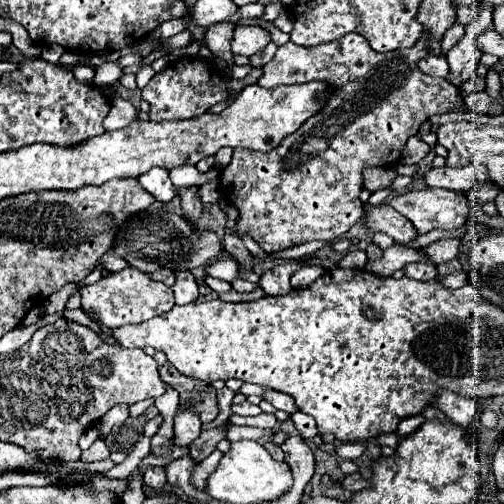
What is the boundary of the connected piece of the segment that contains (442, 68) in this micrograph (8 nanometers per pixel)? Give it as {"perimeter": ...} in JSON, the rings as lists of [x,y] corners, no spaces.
{"perimeter":[[[424,57],[418,61],[418,69],[434,77],[446,77],[450,70],[448,61],[444,57]]]}

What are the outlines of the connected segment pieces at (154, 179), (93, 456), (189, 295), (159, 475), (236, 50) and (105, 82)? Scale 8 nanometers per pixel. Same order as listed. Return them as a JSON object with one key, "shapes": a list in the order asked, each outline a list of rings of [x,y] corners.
{"shapes":[[[[156,167],[156,169],[152,169],[152,171],[144,173],[144,175],[140,175],[138,181],[140,181],[140,185],[142,185],[148,193],[152,193],[152,195],[156,197],[156,201],[160,201],[160,203],[168,203],[168,201],[176,195],[174,185],[172,185],[172,181],[170,181],[166,169]]],[[[98,439],[98,441],[94,441],[94,443],[92,443],[92,447],[90,447],[90,449],[86,449],[86,451],[80,455],[80,459],[82,459],[82,461],[86,461],[86,463],[92,463],[92,461],[108,459],[108,455],[110,455],[110,451],[108,451],[106,443],[104,443],[102,439]]],[[[188,271],[176,273],[176,285],[172,287],[172,291],[176,295],[176,305],[186,305],[198,299],[198,283]]],[[[154,467],[154,469],[146,469],[144,473],[144,485],[152,491],[162,491],[166,487],[166,473],[162,467]]],[[[256,25],[236,27],[232,37],[232,53],[250,57],[256,51],[264,49],[268,43],[270,43],[270,35],[262,27],[256,27]]],[[[104,63],[96,69],[96,75],[94,75],[94,83],[98,87],[108,87],[112,85],[118,77],[122,75],[122,69],[118,67],[118,63]]]]}

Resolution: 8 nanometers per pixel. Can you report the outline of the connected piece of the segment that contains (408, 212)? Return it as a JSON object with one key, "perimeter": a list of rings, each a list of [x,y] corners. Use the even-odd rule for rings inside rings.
{"perimeter":[[[448,189],[406,191],[390,199],[388,205],[404,215],[418,233],[428,233],[432,229],[454,231],[464,225],[468,213],[466,195]]]}

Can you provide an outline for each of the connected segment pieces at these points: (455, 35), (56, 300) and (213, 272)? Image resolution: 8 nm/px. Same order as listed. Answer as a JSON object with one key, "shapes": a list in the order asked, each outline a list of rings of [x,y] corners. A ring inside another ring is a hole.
{"shapes":[[[[456,22],[450,27],[443,36],[441,47],[444,55],[450,50],[456,42],[464,36],[464,26]]],[[[68,283],[66,287],[62,287],[60,291],[56,291],[54,295],[50,295],[48,297],[48,301],[46,301],[45,305],[45,315],[52,315],[64,309],[64,305],[66,305],[66,299],[74,293],[78,289],[78,285],[76,283]]],[[[224,253],[220,259],[216,259],[212,265],[206,267],[206,277],[218,277],[224,281],[234,281],[236,279],[236,271],[238,271],[238,263],[232,255]]]]}

